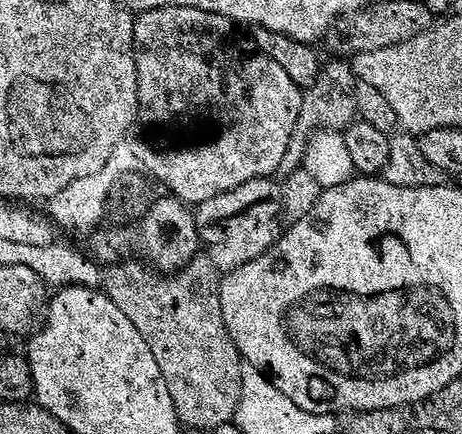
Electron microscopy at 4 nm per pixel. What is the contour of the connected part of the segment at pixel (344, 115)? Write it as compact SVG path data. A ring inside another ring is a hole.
M333 59L330 65L322 68L315 83L303 93L303 107L299 111L297 130L289 144L287 155L283 155L283 163L277 168L276 176L284 179L296 173L305 164L305 147L314 133L341 133L358 120L355 103L357 77L353 73L353 66L348 60Z

